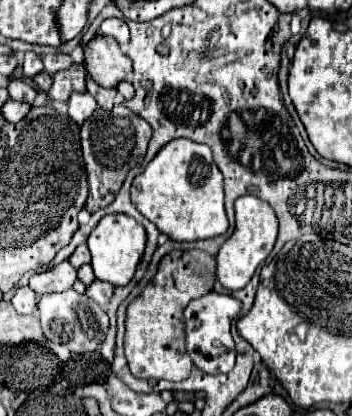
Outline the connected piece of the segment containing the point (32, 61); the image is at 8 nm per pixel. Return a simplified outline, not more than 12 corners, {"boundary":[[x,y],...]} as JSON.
{"boundary":[[27,51],[23,59],[23,75],[35,77],[43,71],[41,57]]}

